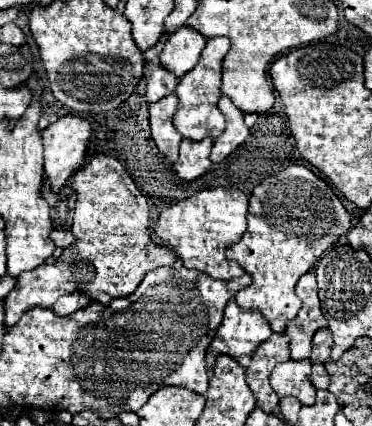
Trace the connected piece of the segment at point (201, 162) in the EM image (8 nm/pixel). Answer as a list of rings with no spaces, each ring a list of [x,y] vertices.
[[[205,138],[201,142],[183,140],[181,150],[179,150],[179,160],[173,164],[179,178],[195,180],[201,174],[205,174],[209,170],[209,166],[211,166],[211,160],[209,160],[211,146],[213,146],[211,138]]]

